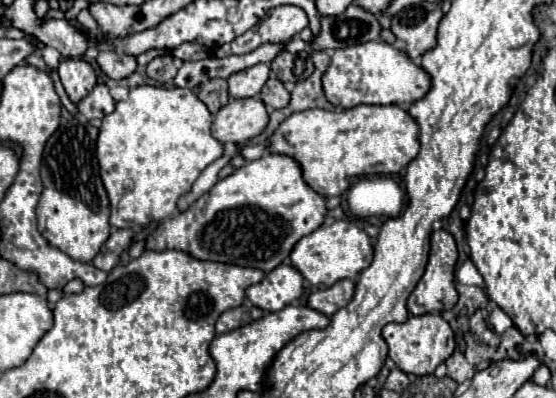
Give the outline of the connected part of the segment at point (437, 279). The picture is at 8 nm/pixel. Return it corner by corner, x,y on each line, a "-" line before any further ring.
447,230
433,232
427,270
425,270
423,278
419,280
419,284
415,286
415,290
411,292
409,302
407,302
407,308
413,316
421,316
421,314
429,314
429,312
445,312
457,304
457,300
459,300
459,294
455,290
457,258
459,258
459,254
457,254
457,246
455,246
451,232
447,232

